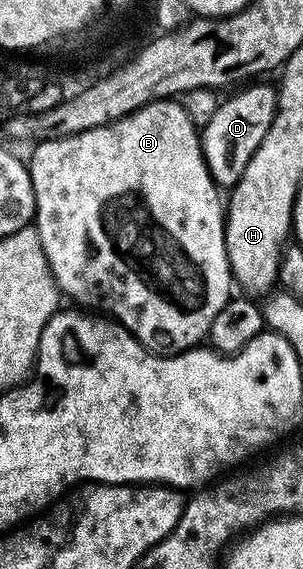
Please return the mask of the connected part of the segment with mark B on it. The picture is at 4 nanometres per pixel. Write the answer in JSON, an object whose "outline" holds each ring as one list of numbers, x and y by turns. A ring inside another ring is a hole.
{"outline":[[177,100,148,102,126,118,118,122,109,122,106,126,96,126,66,138,47,138,36,143,33,155,27,158,31,184,34,190,35,229,39,232,39,244,43,244,43,252,47,256,47,264,51,268,57,288,70,303,93,312,100,312,121,323,125,329,137,337,137,341,146,350,152,350,162,356,181,354,184,350,192,350,206,341,211,320,219,316,219,308,227,304,231,297,231,275,229,273,229,257,225,247,225,212,223,194,214,182,205,163,201,151,201,139,198,127,193,127,189,114]]}

